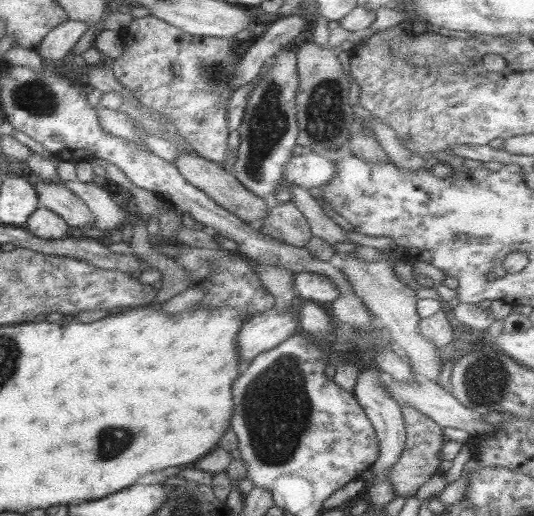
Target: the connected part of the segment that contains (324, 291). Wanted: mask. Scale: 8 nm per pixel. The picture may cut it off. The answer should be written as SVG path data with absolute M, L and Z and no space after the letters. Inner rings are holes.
M293 273L292 288L297 298L325 307L340 294L332 281L313 273Z

